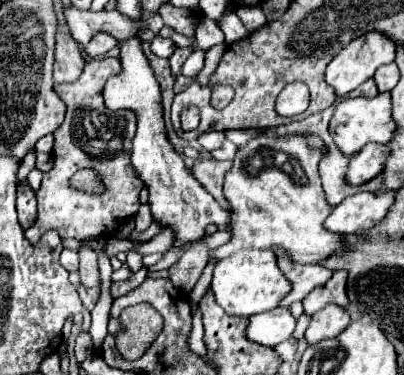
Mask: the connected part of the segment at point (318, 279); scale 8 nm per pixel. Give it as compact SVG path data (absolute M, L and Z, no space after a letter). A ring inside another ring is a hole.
M287 258L285 260L279 260L279 266L281 266L283 274L287 276L287 280L291 282L291 292L279 304L281 308L289 308L293 302L303 300L315 286L321 286L333 274L331 270L327 270L327 268L319 266L319 264L299 266L299 264L287 262Z

